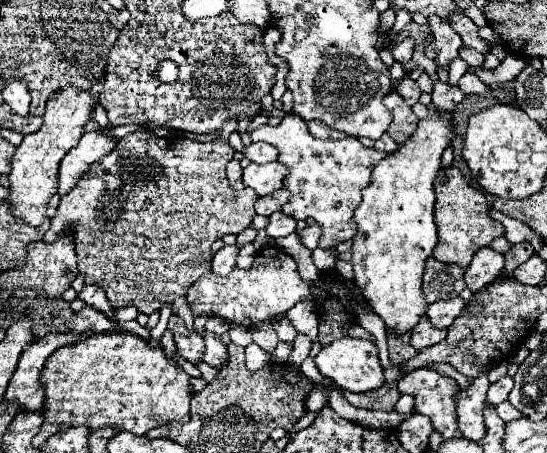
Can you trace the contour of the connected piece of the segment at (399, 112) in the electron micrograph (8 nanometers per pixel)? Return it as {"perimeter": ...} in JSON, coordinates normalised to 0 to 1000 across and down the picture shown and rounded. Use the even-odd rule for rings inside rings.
{"perimeter":[[[715,201],[715,205],[700,219],[700,227],[704,227],[704,236],[718,249],[718,272],[711,276],[707,294],[711,294],[711,302],[715,302],[722,316],[733,320],[733,316],[740,316],[740,311],[755,298],[755,289],[762,285],[766,263],[762,263],[762,254],[751,245],[751,236],[740,232],[740,223],[733,219],[733,210],[729,210],[726,201]]]}

